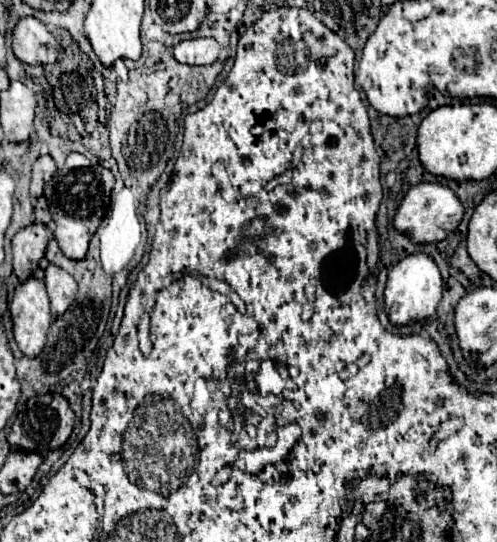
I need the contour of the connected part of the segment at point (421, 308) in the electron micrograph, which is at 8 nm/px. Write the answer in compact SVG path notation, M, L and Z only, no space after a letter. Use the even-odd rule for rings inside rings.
M410 254L390 270L384 290L384 302L386 314L392 324L408 324L424 320L436 312L440 300L442 300L442 276L436 262L428 254Z

